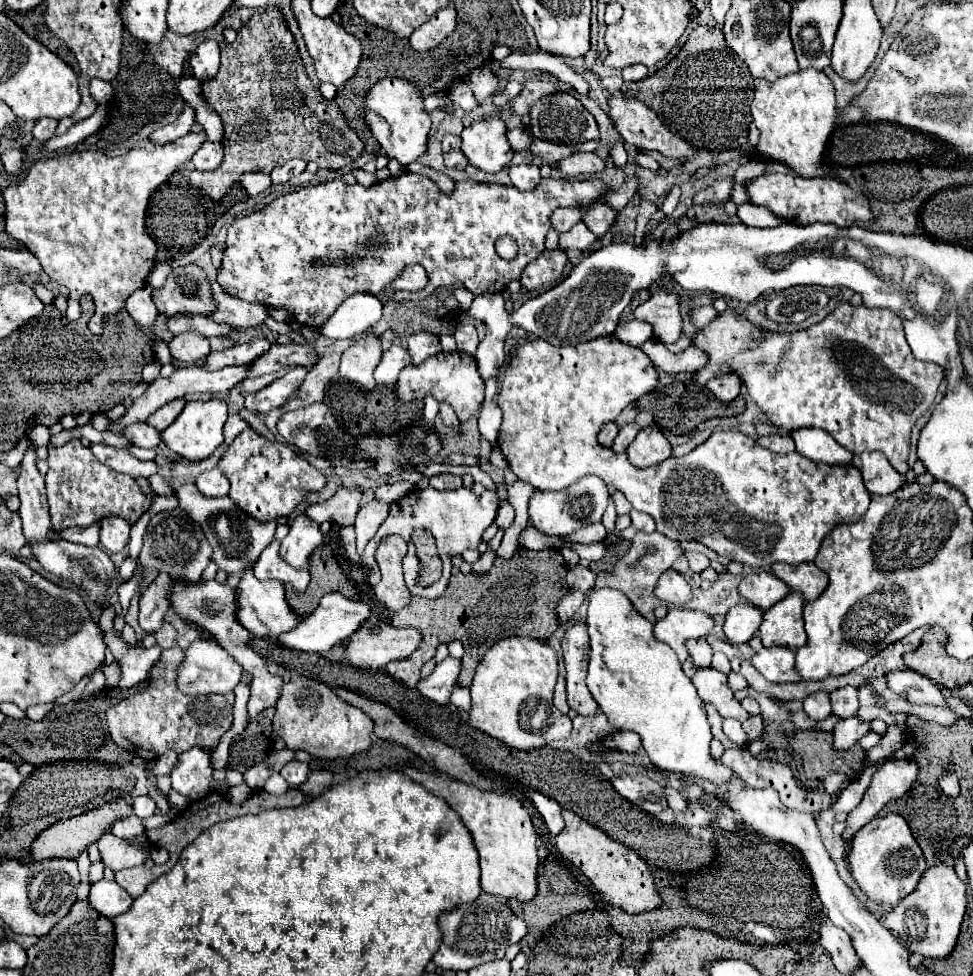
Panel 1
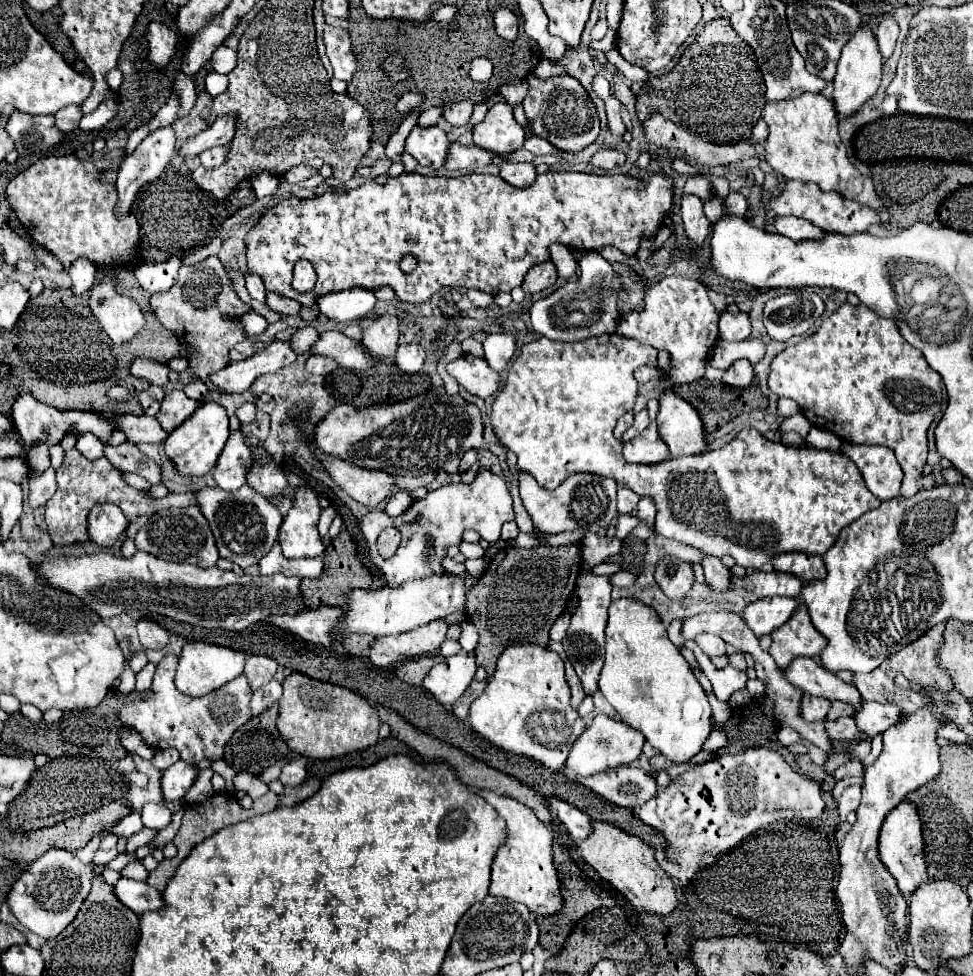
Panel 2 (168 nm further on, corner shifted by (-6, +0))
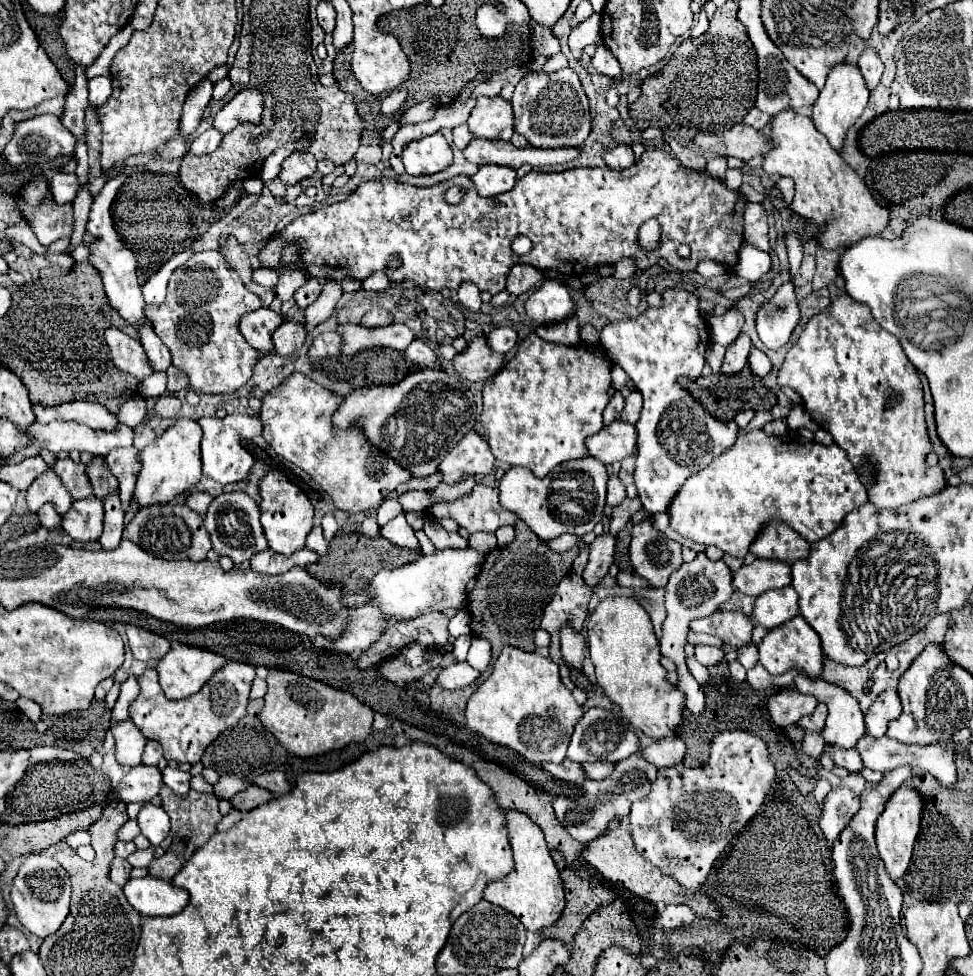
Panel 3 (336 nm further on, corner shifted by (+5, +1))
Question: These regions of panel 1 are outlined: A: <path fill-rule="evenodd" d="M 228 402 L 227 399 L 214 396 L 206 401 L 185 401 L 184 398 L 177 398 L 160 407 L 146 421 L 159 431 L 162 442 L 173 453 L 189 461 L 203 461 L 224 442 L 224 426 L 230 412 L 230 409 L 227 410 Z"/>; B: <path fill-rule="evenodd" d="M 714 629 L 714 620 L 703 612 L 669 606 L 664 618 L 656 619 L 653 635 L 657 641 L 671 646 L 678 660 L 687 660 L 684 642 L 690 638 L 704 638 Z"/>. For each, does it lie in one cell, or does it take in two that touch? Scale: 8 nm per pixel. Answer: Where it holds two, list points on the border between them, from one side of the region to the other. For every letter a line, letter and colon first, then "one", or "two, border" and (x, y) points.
A: two, border (186, 401), (174, 420), (160, 433)
B: one

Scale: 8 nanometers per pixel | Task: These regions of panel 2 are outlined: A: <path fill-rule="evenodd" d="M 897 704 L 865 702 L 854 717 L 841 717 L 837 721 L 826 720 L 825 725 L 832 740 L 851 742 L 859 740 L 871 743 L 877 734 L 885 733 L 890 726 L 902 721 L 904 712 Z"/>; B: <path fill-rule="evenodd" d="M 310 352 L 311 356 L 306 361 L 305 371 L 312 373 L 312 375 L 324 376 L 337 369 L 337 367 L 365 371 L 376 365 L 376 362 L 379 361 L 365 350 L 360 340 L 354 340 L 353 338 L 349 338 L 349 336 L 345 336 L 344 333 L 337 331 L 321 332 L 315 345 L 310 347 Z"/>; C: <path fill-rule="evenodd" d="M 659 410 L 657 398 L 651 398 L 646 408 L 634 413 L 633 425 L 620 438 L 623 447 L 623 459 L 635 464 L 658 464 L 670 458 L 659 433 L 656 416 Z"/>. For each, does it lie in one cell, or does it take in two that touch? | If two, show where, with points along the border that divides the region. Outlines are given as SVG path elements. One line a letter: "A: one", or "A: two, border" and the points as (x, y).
A: two, border (854, 717), (856, 725), (872, 735)
B: two, border (311, 353), (328, 354), (338, 366)
C: two, border (646, 406), (649, 424), (639, 433), (622, 442)

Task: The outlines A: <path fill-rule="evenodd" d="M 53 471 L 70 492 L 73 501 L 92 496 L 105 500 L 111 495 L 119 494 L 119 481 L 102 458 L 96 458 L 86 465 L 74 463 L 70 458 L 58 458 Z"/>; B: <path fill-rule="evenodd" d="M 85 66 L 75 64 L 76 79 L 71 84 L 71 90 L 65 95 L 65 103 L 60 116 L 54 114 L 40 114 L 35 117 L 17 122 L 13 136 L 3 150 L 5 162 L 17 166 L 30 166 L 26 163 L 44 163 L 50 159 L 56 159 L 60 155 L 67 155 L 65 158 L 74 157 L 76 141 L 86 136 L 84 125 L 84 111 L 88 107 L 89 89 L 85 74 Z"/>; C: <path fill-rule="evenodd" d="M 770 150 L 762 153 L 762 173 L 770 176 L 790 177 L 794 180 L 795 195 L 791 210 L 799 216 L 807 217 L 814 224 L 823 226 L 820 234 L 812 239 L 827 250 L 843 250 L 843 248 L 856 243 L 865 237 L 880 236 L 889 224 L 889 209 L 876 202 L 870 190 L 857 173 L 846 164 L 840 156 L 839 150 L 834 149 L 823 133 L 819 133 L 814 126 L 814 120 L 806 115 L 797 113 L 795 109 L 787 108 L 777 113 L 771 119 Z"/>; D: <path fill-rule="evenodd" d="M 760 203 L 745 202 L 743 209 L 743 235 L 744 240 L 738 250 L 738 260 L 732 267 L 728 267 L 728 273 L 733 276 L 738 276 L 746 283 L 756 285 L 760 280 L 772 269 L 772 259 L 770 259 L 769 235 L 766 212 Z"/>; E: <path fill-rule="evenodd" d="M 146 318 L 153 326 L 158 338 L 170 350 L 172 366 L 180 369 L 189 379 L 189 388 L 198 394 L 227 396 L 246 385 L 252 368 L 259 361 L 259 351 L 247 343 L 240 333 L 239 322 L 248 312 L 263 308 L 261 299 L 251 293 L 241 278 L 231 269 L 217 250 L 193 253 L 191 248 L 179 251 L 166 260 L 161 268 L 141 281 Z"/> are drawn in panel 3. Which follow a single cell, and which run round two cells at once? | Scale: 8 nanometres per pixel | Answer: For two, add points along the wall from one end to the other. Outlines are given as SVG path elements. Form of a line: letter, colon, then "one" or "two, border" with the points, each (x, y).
A: two, border (86, 465), (86, 474), (90, 479), (94, 495)
B: two, border (59, 116), (60, 121), (77, 139)
C: one
D: two, border (744, 240), (747, 239), (768, 252)
E: two, border (193, 253), (170, 275), (163, 301), (155, 304), (145, 304)

